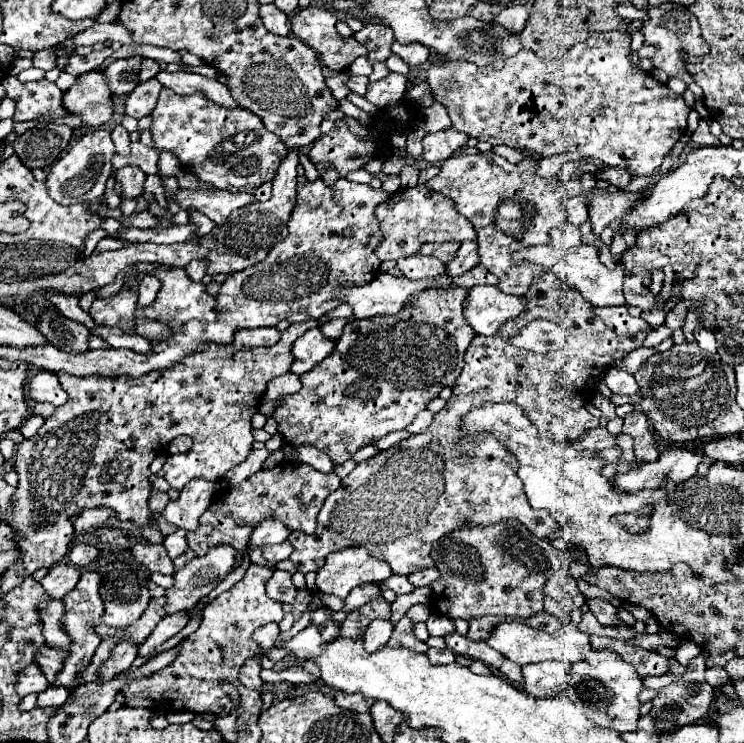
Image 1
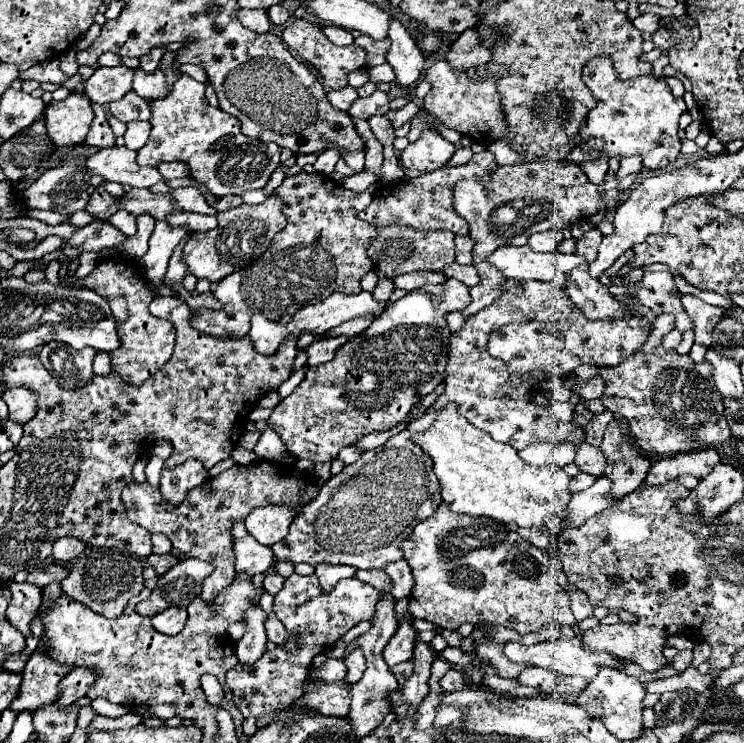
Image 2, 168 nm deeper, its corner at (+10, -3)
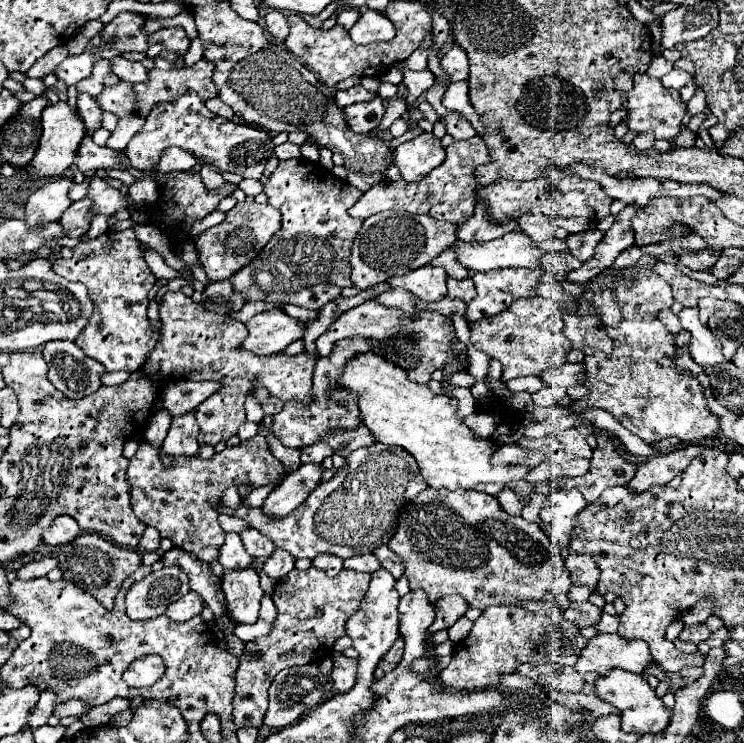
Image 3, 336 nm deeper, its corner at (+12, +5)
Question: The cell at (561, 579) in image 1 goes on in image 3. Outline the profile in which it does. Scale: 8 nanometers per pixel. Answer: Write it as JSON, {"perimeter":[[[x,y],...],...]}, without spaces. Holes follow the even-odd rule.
{"perimeter":[[[570,604],[564,610],[564,616],[568,620],[572,620],[572,624],[576,624],[578,628],[586,628],[586,626],[594,626],[600,618],[602,610],[594,606],[594,616],[588,616],[588,604]]]}

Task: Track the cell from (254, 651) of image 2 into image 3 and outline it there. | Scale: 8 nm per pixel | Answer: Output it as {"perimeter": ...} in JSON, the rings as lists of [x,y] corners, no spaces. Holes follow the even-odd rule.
{"perimeter":[[[252,568],[234,570],[222,576],[222,590],[232,618],[238,624],[254,624],[258,620],[260,600],[264,596],[258,574]]]}

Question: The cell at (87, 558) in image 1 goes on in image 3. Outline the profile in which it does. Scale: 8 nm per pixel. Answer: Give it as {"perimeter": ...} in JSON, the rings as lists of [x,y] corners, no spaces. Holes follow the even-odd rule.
{"perimeter":[[[58,516],[52,526],[44,532],[44,542],[50,546],[70,544],[76,536],[80,536],[80,528],[72,516]]]}

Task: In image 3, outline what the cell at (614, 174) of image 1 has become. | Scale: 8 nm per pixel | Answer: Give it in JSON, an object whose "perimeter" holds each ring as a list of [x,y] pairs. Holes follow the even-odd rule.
{"perimeter":[[[648,132],[648,134],[638,134],[638,136],[632,140],[630,148],[632,148],[632,150],[650,150],[652,144],[654,144],[654,136]]]}

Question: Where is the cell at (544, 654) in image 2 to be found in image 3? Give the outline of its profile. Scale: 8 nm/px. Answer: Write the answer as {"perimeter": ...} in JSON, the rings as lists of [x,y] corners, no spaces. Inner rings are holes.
{"perimeter":[[[598,634],[588,640],[588,648],[580,652],[580,660],[576,660],[572,668],[576,672],[596,672],[596,674],[606,674],[612,668],[622,668],[634,674],[642,674],[644,666],[648,666],[650,662],[652,662],[652,656],[644,640],[622,640],[618,634]]]}

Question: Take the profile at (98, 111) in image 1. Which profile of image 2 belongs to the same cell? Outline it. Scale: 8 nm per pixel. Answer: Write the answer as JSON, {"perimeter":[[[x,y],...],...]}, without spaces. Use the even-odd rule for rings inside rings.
{"perimeter":[[[72,92],[62,102],[46,106],[44,122],[54,146],[72,148],[76,144],[84,144],[86,132],[92,124],[90,100],[80,92]]]}

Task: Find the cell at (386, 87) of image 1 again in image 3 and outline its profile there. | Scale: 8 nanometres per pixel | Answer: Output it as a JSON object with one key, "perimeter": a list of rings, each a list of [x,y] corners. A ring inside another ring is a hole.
{"perimeter":[[[374,96],[368,102],[356,102],[356,104],[346,106],[344,112],[346,112],[346,120],[354,132],[368,134],[370,130],[374,130],[380,124],[380,120],[384,116],[384,102],[380,96]]]}

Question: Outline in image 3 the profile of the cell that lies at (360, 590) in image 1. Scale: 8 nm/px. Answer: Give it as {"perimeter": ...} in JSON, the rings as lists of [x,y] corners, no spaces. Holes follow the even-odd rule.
{"perimeter":[[[320,568],[308,570],[290,570],[282,580],[276,582],[272,600],[278,608],[278,618],[274,630],[268,636],[256,638],[246,644],[246,652],[240,656],[236,670],[236,694],[232,700],[234,706],[234,724],[242,726],[262,726],[266,708],[268,708],[268,688],[274,676],[290,666],[318,662],[324,656],[332,654],[332,644],[336,638],[346,634],[346,620],[360,608],[360,602],[368,590],[370,574],[342,570],[338,576],[330,578]]]}

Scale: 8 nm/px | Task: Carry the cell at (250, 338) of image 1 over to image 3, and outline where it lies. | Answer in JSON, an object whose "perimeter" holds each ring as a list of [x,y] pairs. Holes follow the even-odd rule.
{"perimeter":[[[266,310],[252,316],[248,322],[248,338],[242,342],[242,348],[250,350],[256,356],[278,354],[292,342],[304,338],[306,328],[300,320],[288,316],[282,310]]]}

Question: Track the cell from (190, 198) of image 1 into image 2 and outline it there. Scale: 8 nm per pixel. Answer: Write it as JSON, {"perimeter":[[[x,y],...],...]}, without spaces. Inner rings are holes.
{"perimeter":[[[134,188],[118,196],[118,208],[130,212],[132,216],[150,214],[158,220],[164,220],[168,212],[178,212],[178,208],[172,206],[170,196],[158,196],[150,194],[148,188]]]}

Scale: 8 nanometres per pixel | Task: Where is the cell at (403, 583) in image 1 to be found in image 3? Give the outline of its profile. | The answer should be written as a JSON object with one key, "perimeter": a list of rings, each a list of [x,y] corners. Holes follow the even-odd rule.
{"perimeter":[[[372,554],[348,558],[348,560],[344,562],[344,566],[346,566],[346,568],[352,568],[352,570],[360,570],[360,572],[376,572],[376,570],[380,570],[380,562],[378,562]]]}

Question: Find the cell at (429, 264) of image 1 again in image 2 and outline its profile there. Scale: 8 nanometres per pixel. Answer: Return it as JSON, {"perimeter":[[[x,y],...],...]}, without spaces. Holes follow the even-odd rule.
{"perimeter":[[[412,272],[412,274],[406,274],[406,276],[398,276],[394,278],[394,284],[396,288],[402,288],[406,292],[412,292],[412,290],[420,290],[422,286],[428,286],[428,284],[444,284],[446,282],[446,276],[442,272]]]}

